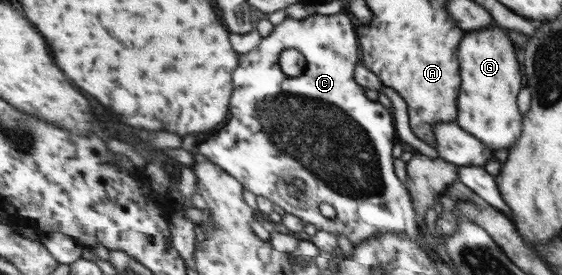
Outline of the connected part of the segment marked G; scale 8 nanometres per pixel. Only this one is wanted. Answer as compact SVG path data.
M494 27L472 31L460 45L460 61L464 61L464 93L460 93L460 121L456 123L493 153L513 148L523 133L522 115L516 107L522 73L506 31L504 35L494 35Z

